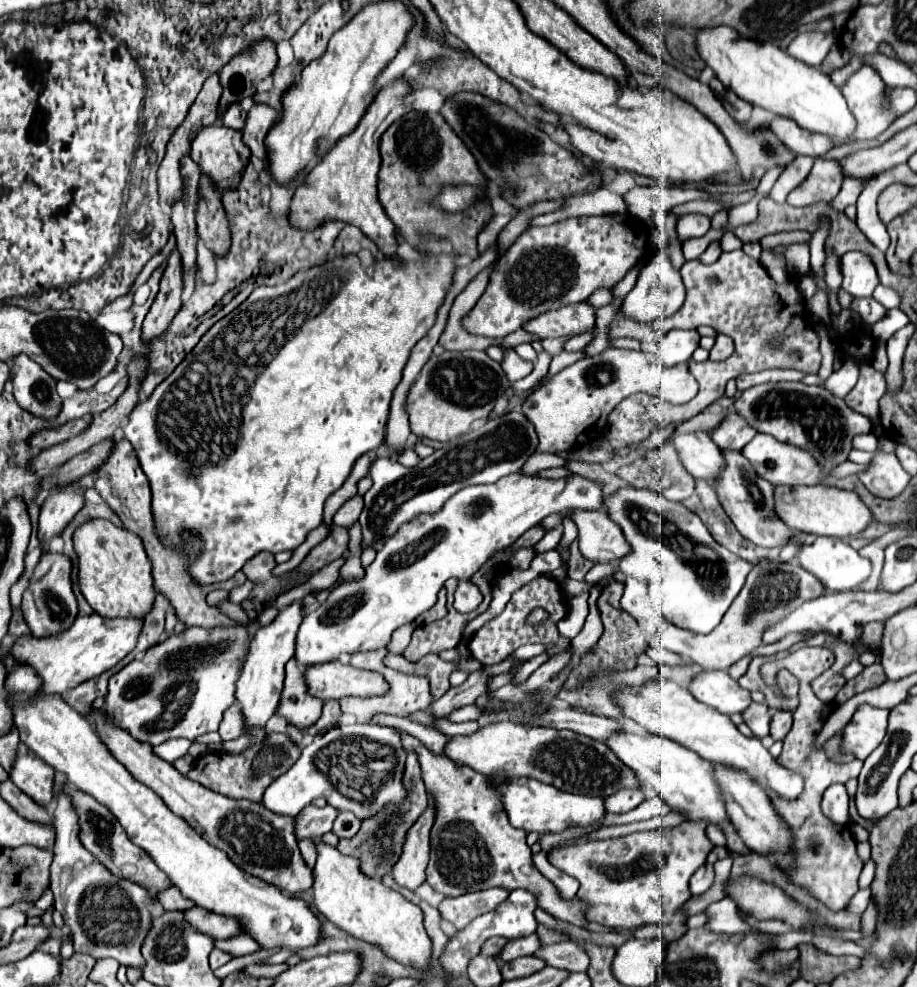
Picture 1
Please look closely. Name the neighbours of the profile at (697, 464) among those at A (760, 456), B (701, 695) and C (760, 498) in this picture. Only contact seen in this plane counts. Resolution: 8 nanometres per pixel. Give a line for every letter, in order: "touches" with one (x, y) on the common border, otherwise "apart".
A: apart
B: apart
C: touches (721, 468)

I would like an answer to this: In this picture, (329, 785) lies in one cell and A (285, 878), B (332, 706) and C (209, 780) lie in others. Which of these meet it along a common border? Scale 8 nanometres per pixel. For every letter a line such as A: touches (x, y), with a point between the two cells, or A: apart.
A: touches (275, 812)
B: touches (324, 730)
C: touches (280, 775)

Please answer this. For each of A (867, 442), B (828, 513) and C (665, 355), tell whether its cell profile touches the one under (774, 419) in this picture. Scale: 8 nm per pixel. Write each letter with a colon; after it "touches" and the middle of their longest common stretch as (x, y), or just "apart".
A: touches (856, 435)
B: touches (825, 485)
C: apart

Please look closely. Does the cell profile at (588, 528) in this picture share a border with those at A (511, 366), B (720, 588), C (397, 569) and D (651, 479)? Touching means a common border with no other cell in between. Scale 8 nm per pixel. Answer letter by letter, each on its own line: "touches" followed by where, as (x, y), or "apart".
A: apart
B: touches (623, 535)
C: touches (583, 510)
D: apart

